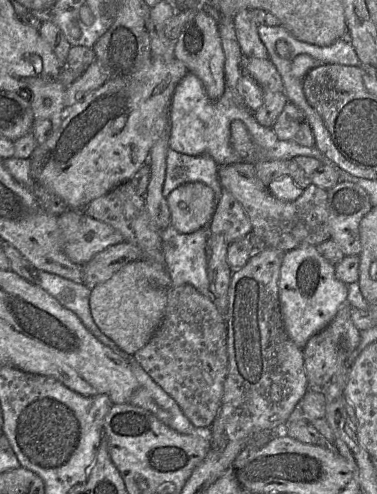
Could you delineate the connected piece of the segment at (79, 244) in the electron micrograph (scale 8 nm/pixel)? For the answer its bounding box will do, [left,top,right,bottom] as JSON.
[57,209,123,265]

